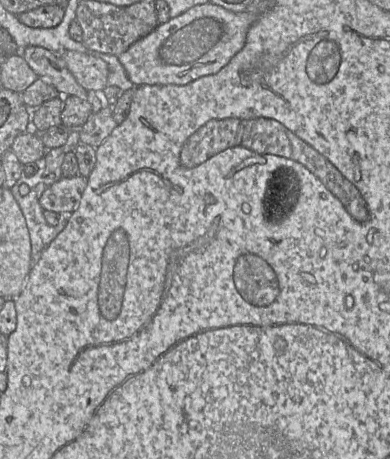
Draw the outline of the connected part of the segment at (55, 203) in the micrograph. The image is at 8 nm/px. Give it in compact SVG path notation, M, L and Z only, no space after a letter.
M82 175L61 177L49 185L39 199L44 210L69 215L78 208L87 179Z

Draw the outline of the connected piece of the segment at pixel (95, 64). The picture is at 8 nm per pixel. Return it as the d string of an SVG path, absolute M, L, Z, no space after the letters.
M76 51L62 52L61 58L80 86L92 95L101 95L107 87L108 65L92 54Z

